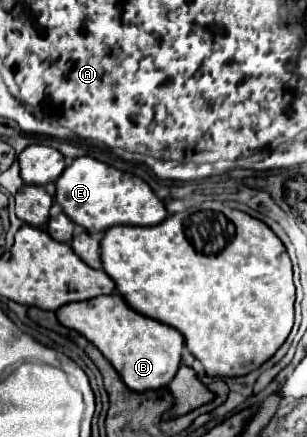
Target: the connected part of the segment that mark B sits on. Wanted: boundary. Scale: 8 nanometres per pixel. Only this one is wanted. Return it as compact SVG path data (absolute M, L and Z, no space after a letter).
M118 292L84 302L70 302L62 306L56 316L62 326L86 336L110 360L122 382L134 392L164 388L178 372L184 336L154 318L138 314Z

